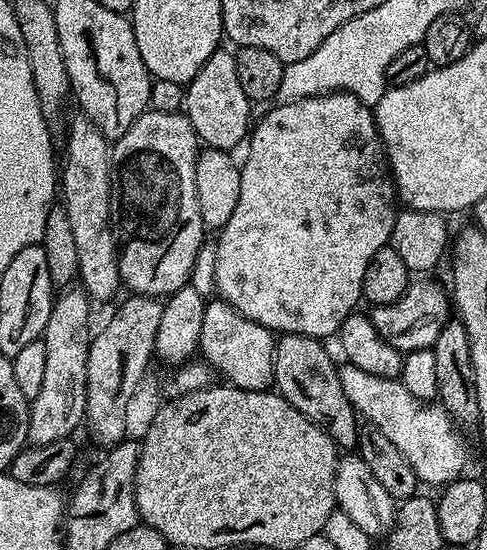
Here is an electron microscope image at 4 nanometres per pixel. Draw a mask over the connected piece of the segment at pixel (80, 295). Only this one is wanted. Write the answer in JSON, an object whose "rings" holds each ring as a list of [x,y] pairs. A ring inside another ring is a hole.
{"rings":[[[78,285],[59,290],[54,296],[52,313],[41,337],[45,350],[44,382],[40,384],[40,393],[29,400],[30,416],[26,437],[35,447],[69,439],[77,427],[83,426],[86,418],[88,349],[92,338],[90,306],[90,296]]]}

